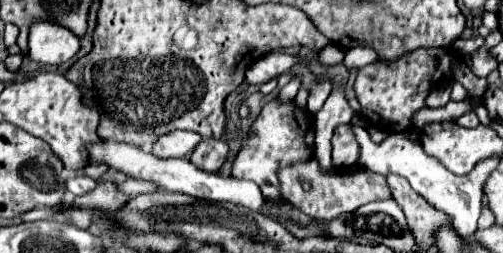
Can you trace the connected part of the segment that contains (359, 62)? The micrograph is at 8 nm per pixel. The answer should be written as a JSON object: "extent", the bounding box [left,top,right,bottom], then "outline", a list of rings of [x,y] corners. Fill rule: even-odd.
{"extent":[343,47,377,69],"outline":[[[355,47],[355,49],[349,49],[345,53],[345,59],[343,59],[343,65],[347,69],[359,69],[367,63],[375,63],[377,61],[377,53],[369,47]]]}

